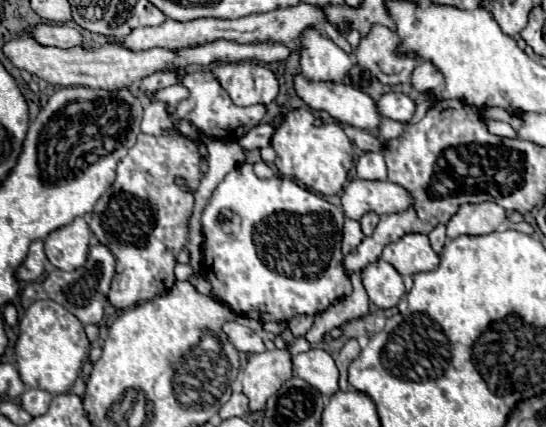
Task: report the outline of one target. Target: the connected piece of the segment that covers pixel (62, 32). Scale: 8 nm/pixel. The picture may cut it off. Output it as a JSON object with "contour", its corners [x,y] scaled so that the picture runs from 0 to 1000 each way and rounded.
{"contour":[[[71,56],[60,70],[53,70],[53,80],[82,108],[108,108],[108,112],[130,112],[137,103],[152,98],[152,84],[145,80],[145,70],[130,66],[130,61],[90,61],[90,56]]]}

